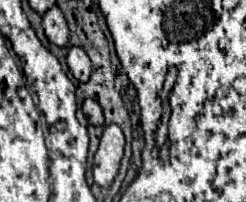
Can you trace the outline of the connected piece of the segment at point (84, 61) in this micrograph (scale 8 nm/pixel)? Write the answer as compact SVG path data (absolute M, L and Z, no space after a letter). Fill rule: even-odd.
M72 46L68 50L68 68L72 72L72 76L78 80L78 82L88 82L90 78L90 72L92 72L92 62L88 58L88 54L78 48L78 46Z

